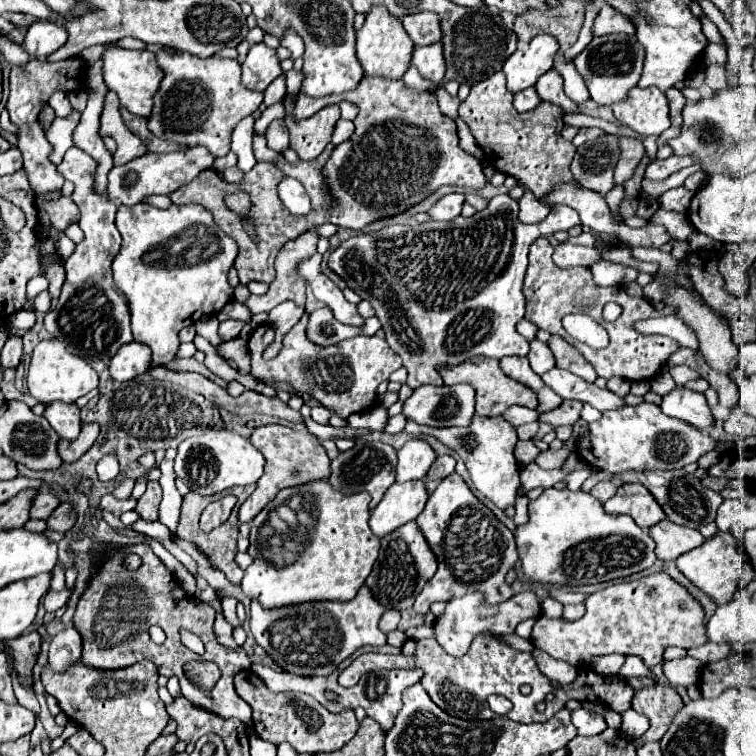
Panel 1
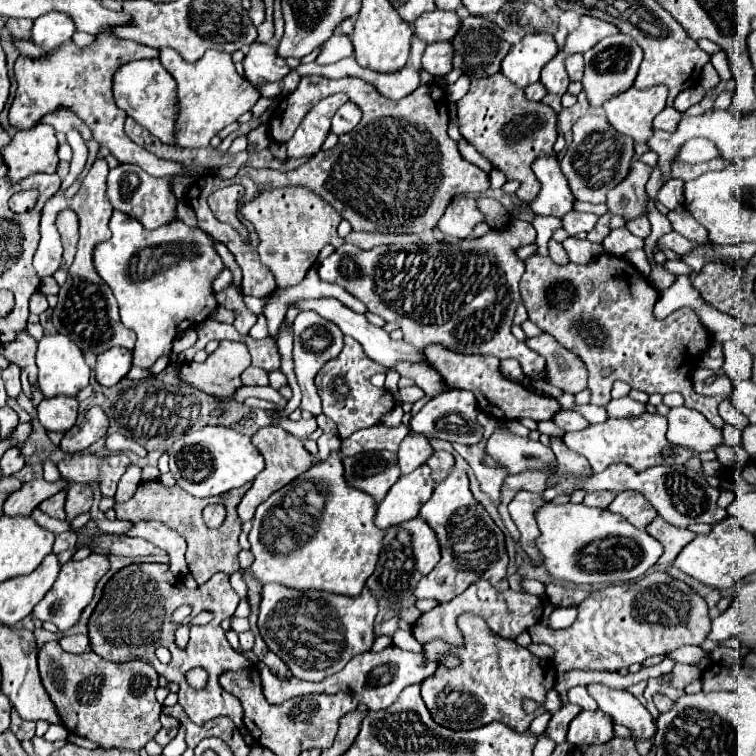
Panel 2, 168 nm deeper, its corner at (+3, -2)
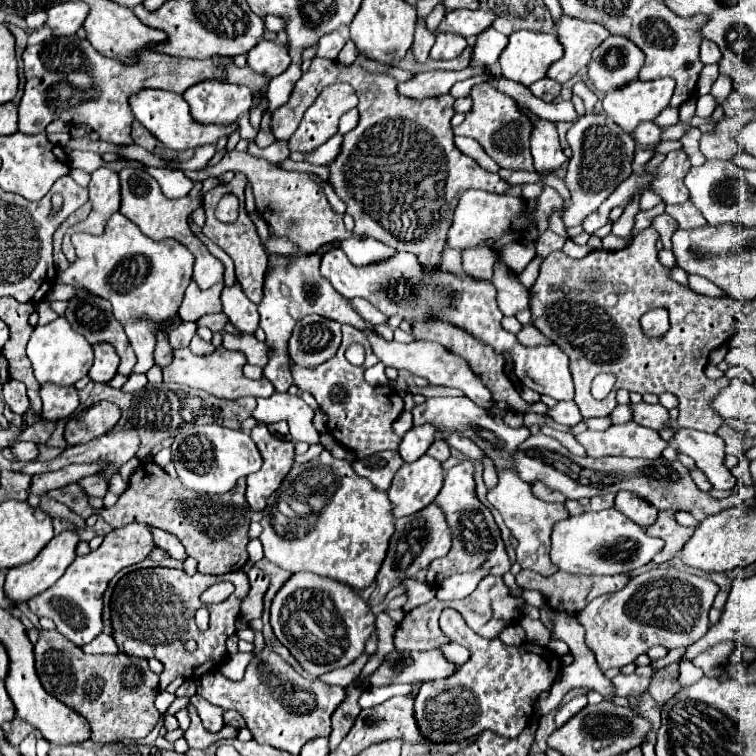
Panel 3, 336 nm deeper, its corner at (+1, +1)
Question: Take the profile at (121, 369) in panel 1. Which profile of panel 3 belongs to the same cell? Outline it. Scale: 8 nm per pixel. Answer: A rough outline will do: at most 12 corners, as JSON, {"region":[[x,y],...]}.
{"region":[[108,342],[94,346],[94,364],[88,376],[94,382],[110,382],[120,358]]}

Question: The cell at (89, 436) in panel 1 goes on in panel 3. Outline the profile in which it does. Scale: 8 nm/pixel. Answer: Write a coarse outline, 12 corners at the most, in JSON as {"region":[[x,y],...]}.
{"region":[[98,402],[66,422],[68,446],[110,432],[120,408]]}

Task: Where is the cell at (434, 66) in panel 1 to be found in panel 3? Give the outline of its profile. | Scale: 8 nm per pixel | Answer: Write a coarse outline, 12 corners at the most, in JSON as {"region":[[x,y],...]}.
{"region":[[436,34],[430,50],[434,60],[456,58],[466,48],[458,34]]}

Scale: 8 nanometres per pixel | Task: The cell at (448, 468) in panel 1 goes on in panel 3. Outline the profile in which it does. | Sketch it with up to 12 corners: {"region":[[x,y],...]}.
{"region":[[436,438],[426,454],[444,462],[450,458],[450,448]]}

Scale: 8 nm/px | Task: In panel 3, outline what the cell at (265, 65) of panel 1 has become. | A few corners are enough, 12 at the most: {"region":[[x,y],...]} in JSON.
{"region":[[260,40],[248,66],[270,78],[290,64],[288,48]]}

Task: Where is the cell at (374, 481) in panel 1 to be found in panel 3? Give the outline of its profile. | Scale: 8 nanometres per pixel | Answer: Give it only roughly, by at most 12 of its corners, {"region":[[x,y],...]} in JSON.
{"region":[[386,450],[354,460],[358,476],[378,490],[388,490],[404,464],[398,452]]}

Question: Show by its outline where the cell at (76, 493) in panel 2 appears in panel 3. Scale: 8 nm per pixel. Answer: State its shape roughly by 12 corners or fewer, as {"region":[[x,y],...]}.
{"region":[[98,474],[82,478],[78,484],[88,496],[104,498],[106,480]]}

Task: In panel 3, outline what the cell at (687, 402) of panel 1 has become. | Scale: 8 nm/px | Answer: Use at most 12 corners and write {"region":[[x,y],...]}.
{"region":[[678,428],[674,442],[708,482],[732,490],[736,478],[724,464],[724,440]]}

